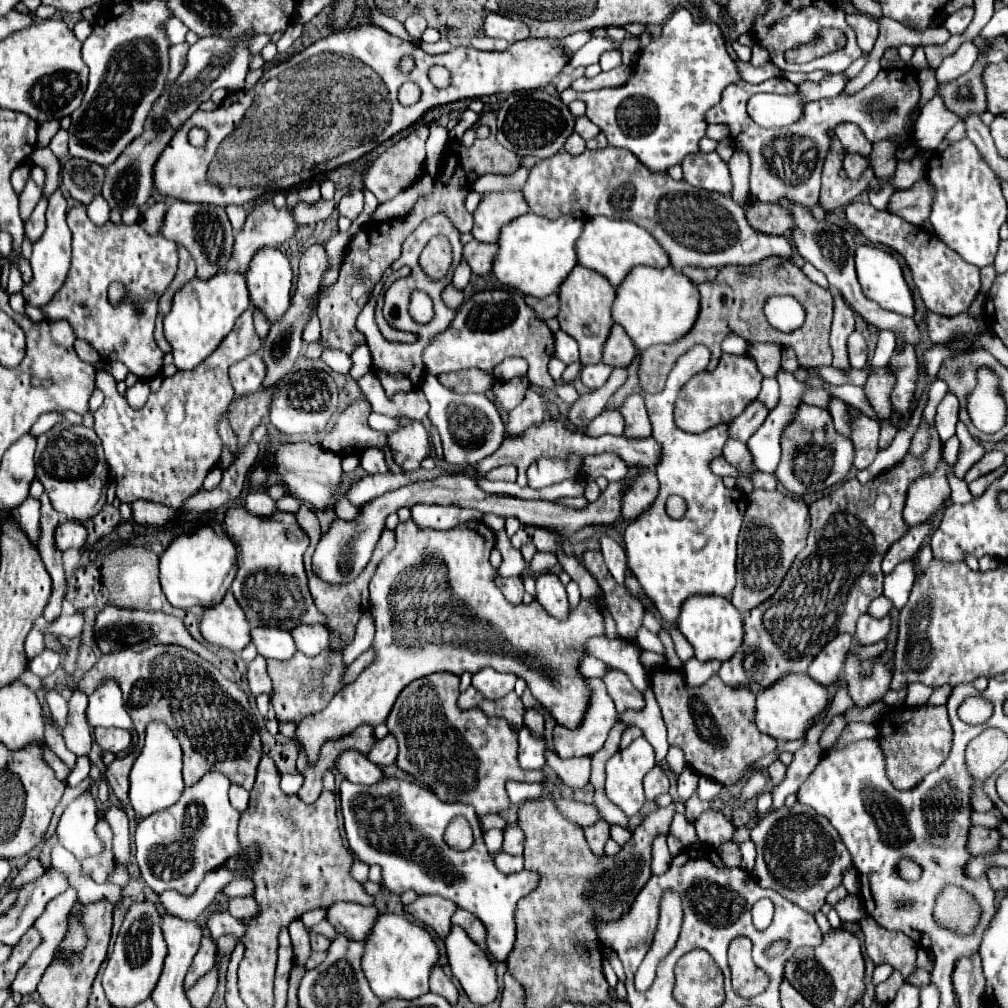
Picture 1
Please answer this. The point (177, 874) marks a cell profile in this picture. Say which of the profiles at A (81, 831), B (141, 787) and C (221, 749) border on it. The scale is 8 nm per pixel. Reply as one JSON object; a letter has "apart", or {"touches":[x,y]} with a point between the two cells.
{"A":"apart","B":{"touches":[165,809]},"C":{"touches":[215,771]}}

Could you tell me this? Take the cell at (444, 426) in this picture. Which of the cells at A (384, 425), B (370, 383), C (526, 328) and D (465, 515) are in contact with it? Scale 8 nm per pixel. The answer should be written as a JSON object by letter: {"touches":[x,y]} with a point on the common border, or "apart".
{"A":"apart","B":{"touches":[426,399]},"C":{"touches":[431,373]},"D":"apart"}

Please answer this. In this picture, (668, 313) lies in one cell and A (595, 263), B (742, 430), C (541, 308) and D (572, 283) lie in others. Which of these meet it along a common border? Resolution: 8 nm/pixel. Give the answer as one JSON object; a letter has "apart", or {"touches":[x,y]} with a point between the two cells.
{"A":{"touches":[643,265]},"B":"apart","C":"apart","D":{"touches":[612,305]}}

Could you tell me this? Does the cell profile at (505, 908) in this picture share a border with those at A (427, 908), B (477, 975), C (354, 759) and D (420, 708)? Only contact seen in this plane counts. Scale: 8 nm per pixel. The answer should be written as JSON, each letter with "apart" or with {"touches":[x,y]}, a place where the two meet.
{"A":{"touches":[441,897]},"B":{"touches":[489,953]},"C":{"touches":[363,784]},"D":{"touches":[454,802]}}

